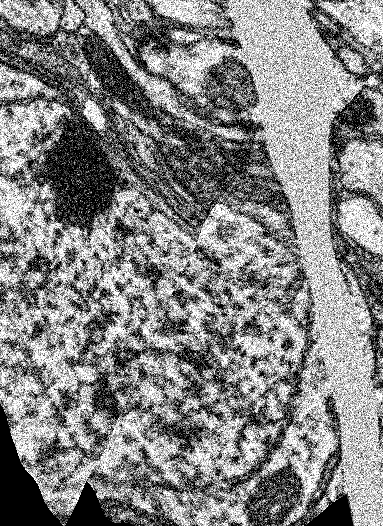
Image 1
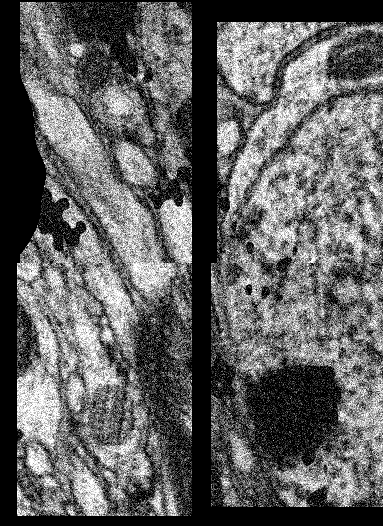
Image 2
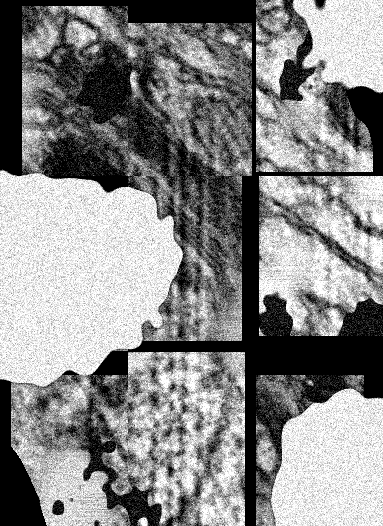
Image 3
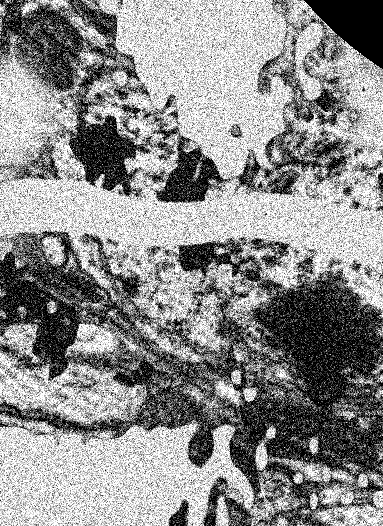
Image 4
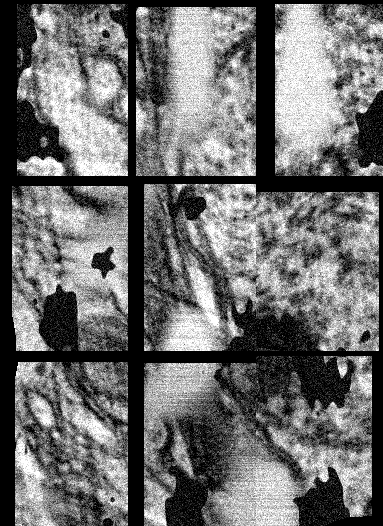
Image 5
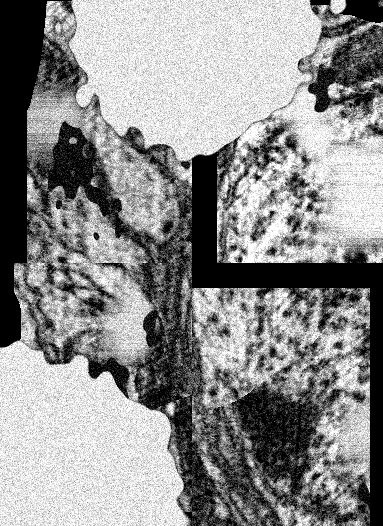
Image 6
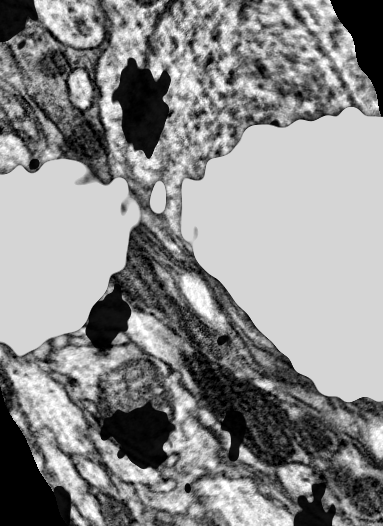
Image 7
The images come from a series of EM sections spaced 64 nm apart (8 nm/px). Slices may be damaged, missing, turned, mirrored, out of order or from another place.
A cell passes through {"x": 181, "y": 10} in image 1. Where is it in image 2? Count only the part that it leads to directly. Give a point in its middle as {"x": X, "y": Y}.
{"x": 90, "y": 495}

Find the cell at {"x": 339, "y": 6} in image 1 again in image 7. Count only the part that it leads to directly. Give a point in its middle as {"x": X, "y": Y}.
{"x": 44, "y": 401}

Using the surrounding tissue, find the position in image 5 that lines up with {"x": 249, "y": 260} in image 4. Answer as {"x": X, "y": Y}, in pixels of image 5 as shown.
{"x": 270, "y": 261}

